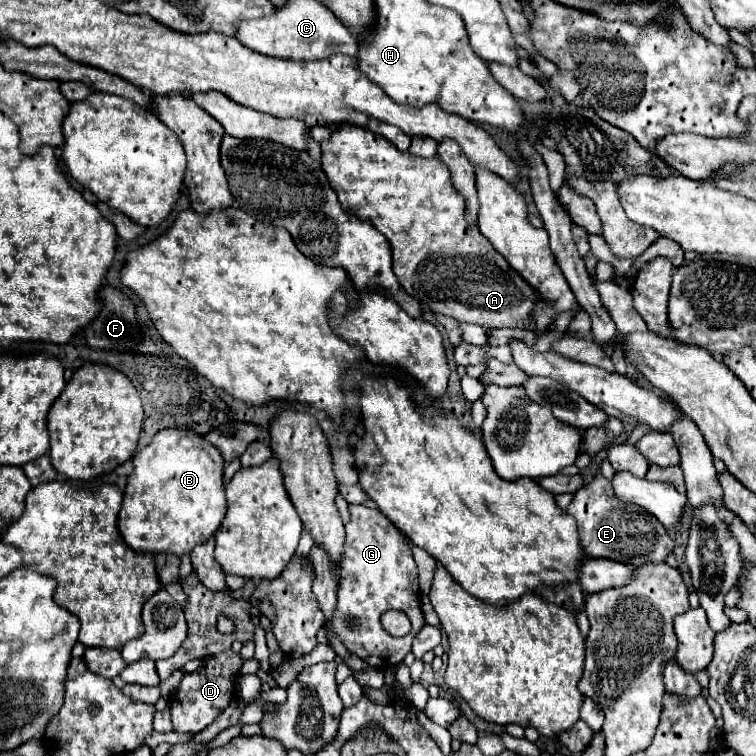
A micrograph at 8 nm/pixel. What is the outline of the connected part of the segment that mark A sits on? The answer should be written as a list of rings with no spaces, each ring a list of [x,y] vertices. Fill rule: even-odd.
[[[343,123],[321,143],[321,167],[341,207],[361,221],[369,221],[387,237],[393,251],[393,273],[411,297],[419,299],[431,311],[453,317],[459,323],[477,323],[485,329],[531,327],[529,319],[537,301],[535,291],[507,267],[507,261],[475,227],[467,225],[463,217],[463,197],[451,187],[447,165],[443,165],[441,159],[419,159],[407,151],[395,151],[381,135],[353,123]]]

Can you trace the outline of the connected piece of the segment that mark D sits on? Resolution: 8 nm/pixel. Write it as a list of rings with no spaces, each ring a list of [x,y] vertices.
[[[227,649],[219,657],[209,657],[207,663],[197,671],[187,673],[171,699],[173,729],[179,733],[199,733],[209,723],[213,723],[233,699],[233,679],[239,675],[241,665],[243,665],[241,653]]]

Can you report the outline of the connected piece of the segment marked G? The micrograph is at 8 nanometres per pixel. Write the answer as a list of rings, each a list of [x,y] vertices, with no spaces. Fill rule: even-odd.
[[[349,505],[349,511],[351,511],[351,521],[345,525],[347,539],[345,539],[345,551],[343,551],[343,559],[341,559],[341,581],[339,581],[339,593],[337,593],[337,611],[333,615],[331,629],[343,639],[343,645],[351,653],[355,653],[363,661],[367,661],[371,667],[395,667],[411,651],[411,641],[413,641],[415,633],[425,625],[425,619],[423,619],[423,613],[421,613],[421,607],[419,607],[417,565],[413,561],[411,549],[403,541],[403,535],[375,507]],[[387,609],[405,611],[407,617],[411,619],[413,627],[405,637],[395,639],[381,627],[379,617]]]

